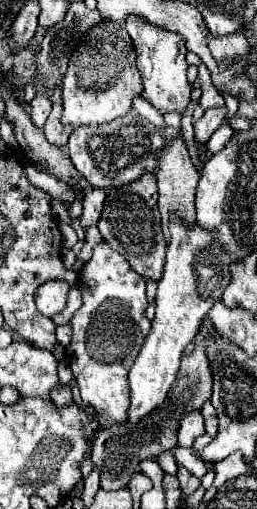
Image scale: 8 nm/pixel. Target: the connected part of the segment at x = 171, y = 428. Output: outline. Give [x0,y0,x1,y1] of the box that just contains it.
[92,327,214,491]

